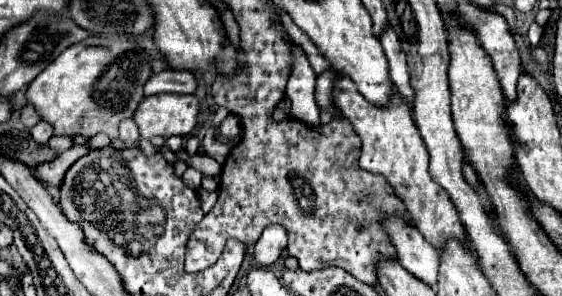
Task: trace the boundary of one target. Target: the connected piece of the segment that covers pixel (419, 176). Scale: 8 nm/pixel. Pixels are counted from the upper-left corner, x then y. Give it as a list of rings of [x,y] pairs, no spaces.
[[[340,75],[340,85],[336,85],[336,105],[340,105],[340,113],[344,113],[344,117],[352,123],[354,131],[362,139],[362,153],[358,161],[360,169],[382,175],[388,181],[396,197],[404,203],[412,225],[424,235],[424,239],[438,253],[444,253],[444,247],[450,239],[470,247],[470,237],[458,217],[452,199],[428,175],[428,149],[418,133],[418,127],[414,125],[408,103],[396,95],[396,101],[392,101],[388,109],[376,109],[374,105],[368,105],[368,101],[358,93],[350,77]]]

